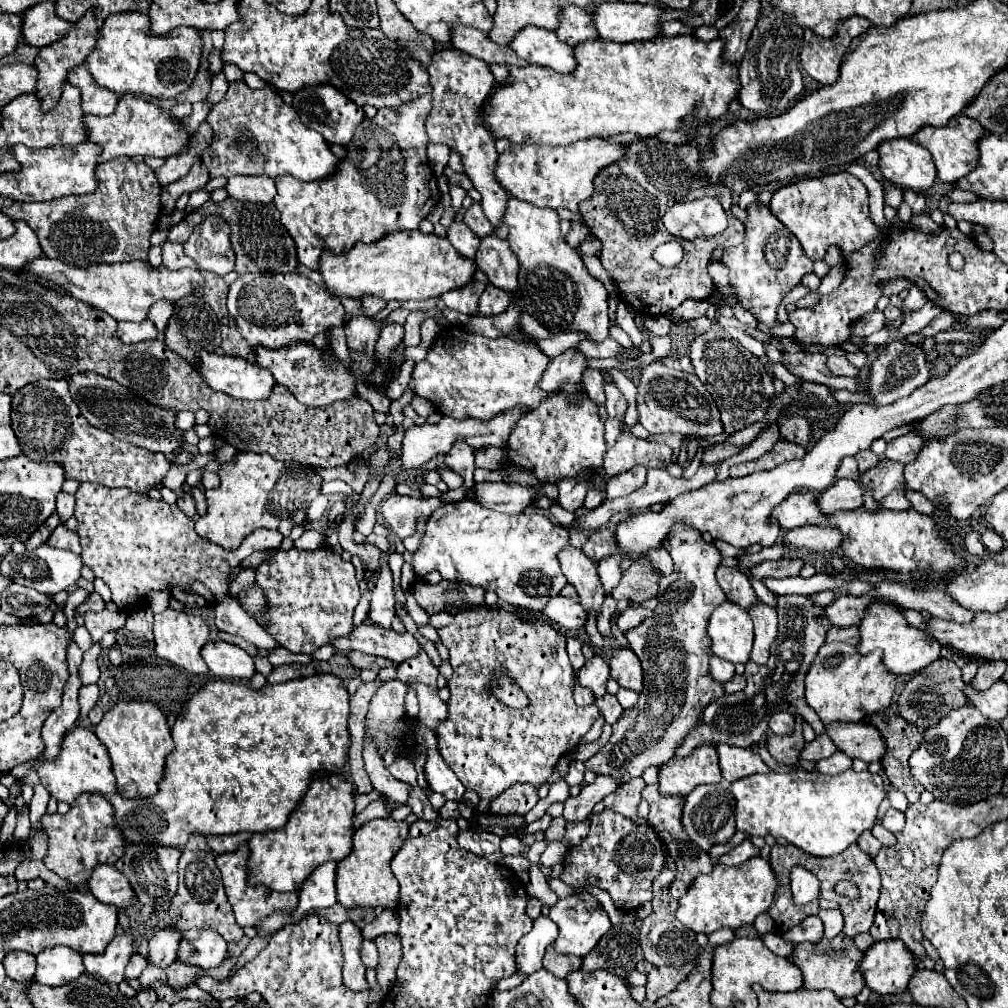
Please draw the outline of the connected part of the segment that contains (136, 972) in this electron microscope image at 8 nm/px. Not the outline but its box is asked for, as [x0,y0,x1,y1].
[125,953,147,979]

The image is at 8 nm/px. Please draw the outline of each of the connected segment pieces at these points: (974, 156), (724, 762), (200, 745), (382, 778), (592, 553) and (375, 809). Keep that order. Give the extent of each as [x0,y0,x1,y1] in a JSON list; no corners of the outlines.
[[911,113,983,183],[717,745,771,783],[37,675,349,849],[363,743,411,805],[583,531,615,561],[353,801,390,829]]

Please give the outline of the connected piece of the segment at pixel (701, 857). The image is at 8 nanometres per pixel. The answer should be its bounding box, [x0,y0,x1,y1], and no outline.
[643,785,713,899]

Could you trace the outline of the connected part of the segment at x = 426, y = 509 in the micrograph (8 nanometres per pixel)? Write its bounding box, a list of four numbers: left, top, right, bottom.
[381,495,437,539]

